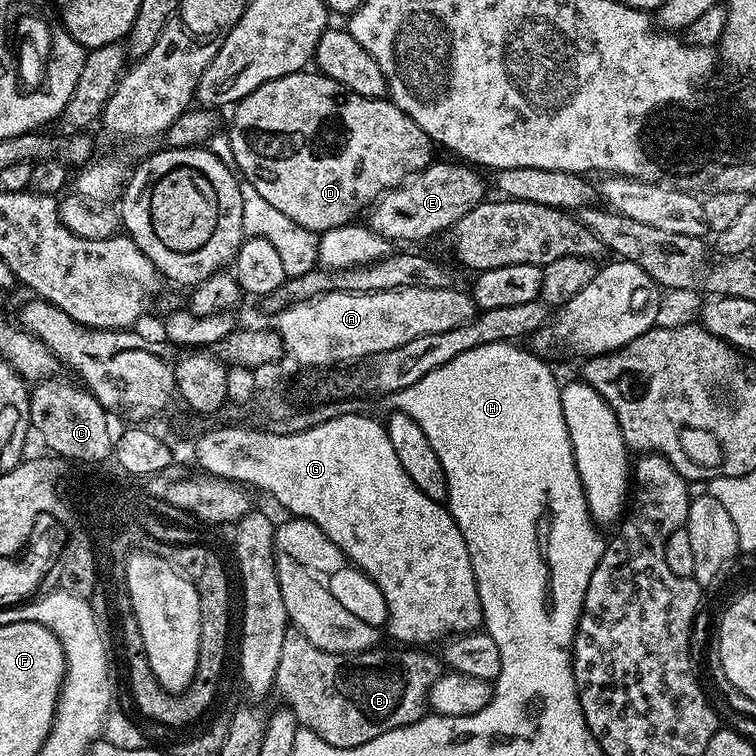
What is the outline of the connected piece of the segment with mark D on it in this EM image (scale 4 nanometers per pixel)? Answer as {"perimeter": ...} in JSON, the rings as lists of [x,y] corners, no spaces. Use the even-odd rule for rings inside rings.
{"perimeter":[[[318,70],[274,78],[242,98],[231,112],[232,125],[226,129],[226,135],[239,175],[254,186],[270,206],[282,210],[282,214],[298,222],[298,226],[317,234],[355,221],[355,216],[375,204],[383,193],[403,184],[434,160],[434,145],[422,126],[398,110],[391,99],[375,100],[354,94],[354,90],[342,87]]]}

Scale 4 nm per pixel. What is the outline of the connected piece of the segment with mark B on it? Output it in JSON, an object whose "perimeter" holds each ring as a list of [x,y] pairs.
{"perimeter":[[[289,634],[282,646],[282,658],[278,658],[275,691],[280,691],[281,701],[287,702],[296,715],[296,723],[301,728],[309,728],[318,738],[330,742],[330,746],[353,748],[386,734],[398,726],[413,724],[426,712],[426,697],[433,682],[442,675],[442,664],[428,653],[428,650],[417,650],[412,646],[392,648],[377,646],[359,654],[342,652],[323,652],[318,650],[304,636]]]}

